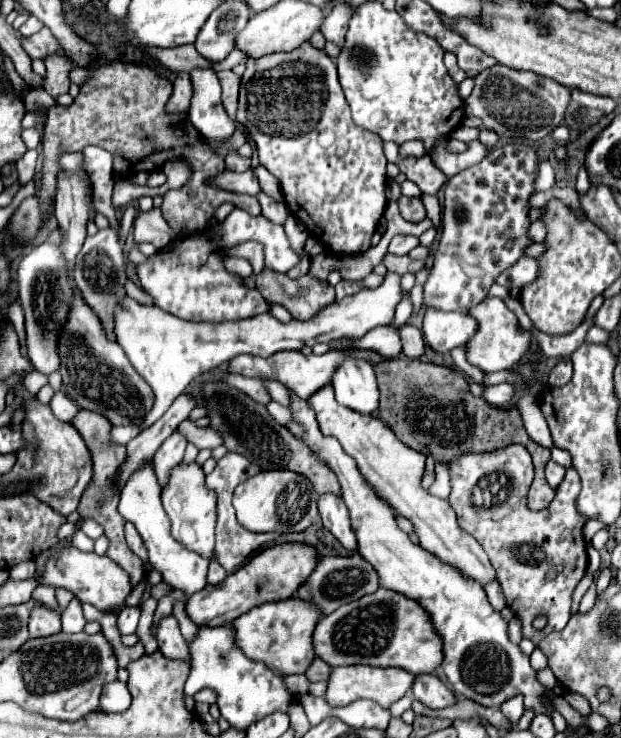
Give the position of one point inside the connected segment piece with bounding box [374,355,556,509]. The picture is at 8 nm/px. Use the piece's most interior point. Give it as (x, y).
(429, 407)

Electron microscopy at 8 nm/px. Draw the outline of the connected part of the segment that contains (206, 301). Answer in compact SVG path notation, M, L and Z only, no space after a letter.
M236 207L216 229L192 233L190 237L176 237L174 243L162 247L158 253L150 255L144 263L136 265L140 287L154 299L156 307L166 309L180 319L230 321L268 313L270 303L258 293L258 289L246 287L244 279L240 275L226 271L222 261L230 257L232 247L246 243L250 239L266 247L264 249L266 265L270 265L274 271L286 273L300 261L300 257L290 249L282 225L268 221L262 215L254 217Z

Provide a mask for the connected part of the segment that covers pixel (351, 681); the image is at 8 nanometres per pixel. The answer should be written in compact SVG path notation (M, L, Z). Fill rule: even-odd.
M350 665L350 667L334 667L328 677L328 689L326 689L326 703L334 707L344 707L356 699L370 699L388 709L394 701L404 697L412 683L414 675L406 673L404 669L382 669L382 667L370 667L370 665Z

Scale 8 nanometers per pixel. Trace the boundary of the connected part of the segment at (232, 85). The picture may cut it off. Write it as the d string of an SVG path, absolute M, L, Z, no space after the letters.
M218 71L218 81L222 85L222 103L230 119L236 119L236 107L238 107L238 89L242 77L232 71Z

